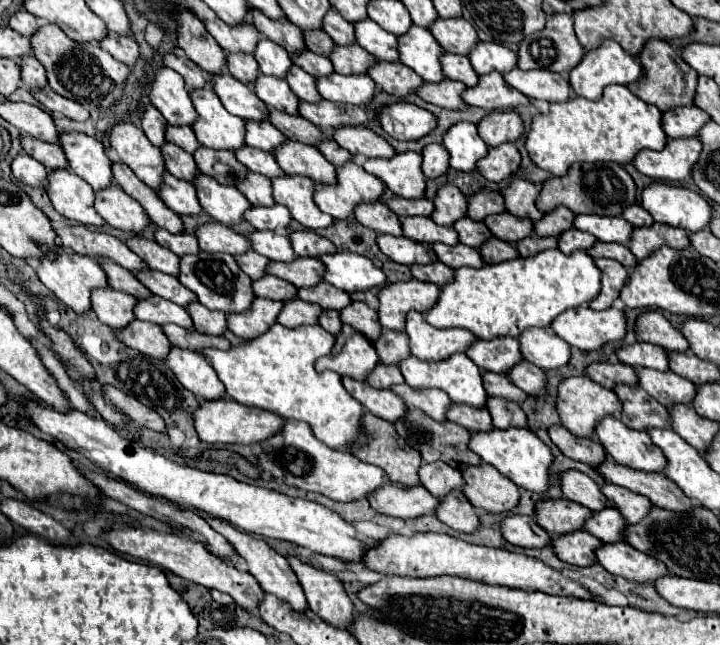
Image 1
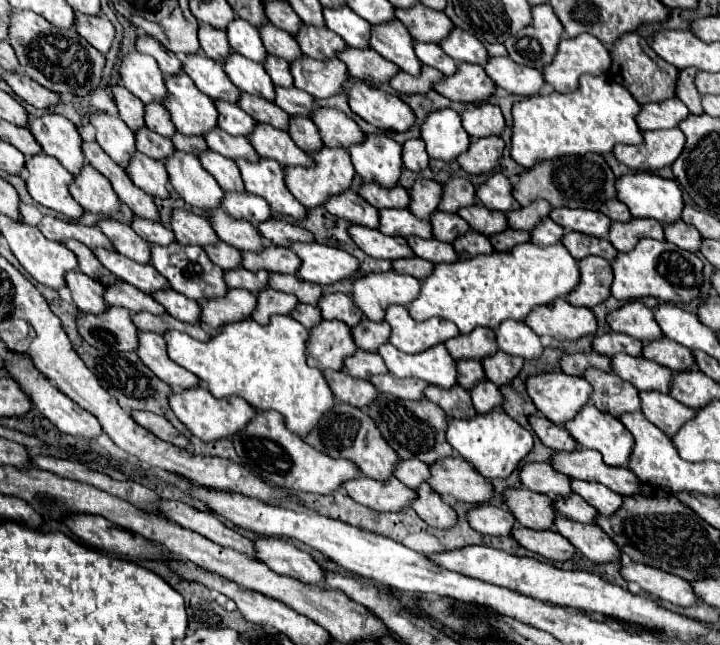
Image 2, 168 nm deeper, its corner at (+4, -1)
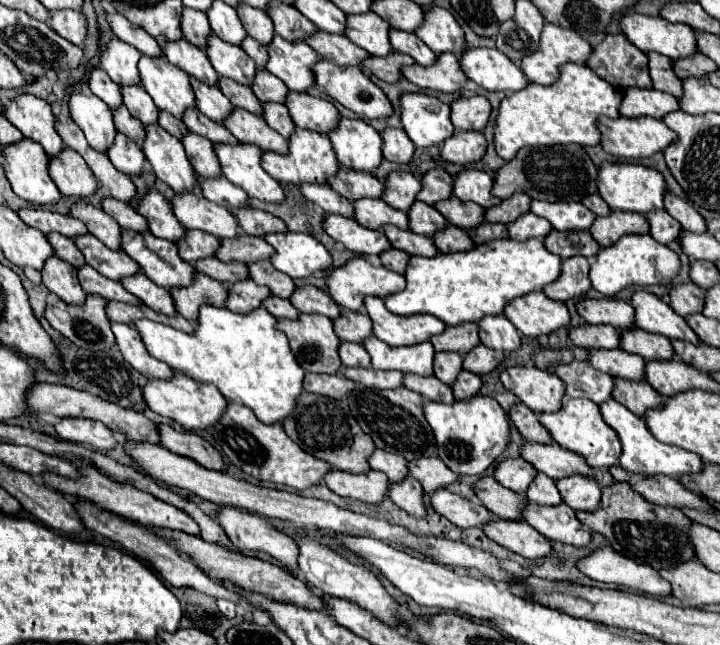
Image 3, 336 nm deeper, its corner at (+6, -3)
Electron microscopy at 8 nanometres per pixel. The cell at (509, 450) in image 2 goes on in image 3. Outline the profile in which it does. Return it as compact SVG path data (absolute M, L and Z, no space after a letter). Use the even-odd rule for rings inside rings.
M474 396L468 402L456 400L454 404L426 402L424 414L438 440L438 456L458 474L482 476L508 450L510 422L494 398Z

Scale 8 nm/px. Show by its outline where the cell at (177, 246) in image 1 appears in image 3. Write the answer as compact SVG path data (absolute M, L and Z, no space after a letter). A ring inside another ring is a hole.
M108 196L102 202L102 210L106 214L110 214L120 224L120 228L136 230L136 232L150 232L148 230L148 222L130 204L126 204L126 202L120 202L120 200Z

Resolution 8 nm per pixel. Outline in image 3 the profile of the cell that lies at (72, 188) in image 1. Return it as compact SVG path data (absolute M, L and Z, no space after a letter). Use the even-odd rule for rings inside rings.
M32 140L4 148L4 170L12 190L34 206L56 204L62 194L48 174L48 154Z

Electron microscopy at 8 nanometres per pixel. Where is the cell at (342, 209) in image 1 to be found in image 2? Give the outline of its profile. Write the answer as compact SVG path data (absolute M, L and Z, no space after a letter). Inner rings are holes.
M322 146L318 152L310 152L310 158L314 160L314 164L310 168L302 168L302 166L288 166L288 168L284 168L286 188L306 208L314 208L318 204L324 204L324 200L328 196L334 196L334 194L340 194L340 192L348 190L350 184L352 184L352 178L354 178L354 166L350 164L350 154L344 148Z

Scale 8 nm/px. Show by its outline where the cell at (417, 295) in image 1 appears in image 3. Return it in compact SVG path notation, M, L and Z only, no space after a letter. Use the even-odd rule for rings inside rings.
M354 258L346 266L334 268L326 276L330 296L346 310L364 310L366 296L386 298L404 290L406 282L402 274L386 268L374 268L366 258Z

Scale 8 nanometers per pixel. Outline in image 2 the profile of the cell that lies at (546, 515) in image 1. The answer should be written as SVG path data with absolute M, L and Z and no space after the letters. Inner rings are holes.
M506 488L502 498L512 516L516 518L516 522L520 522L522 526L532 530L552 528L556 512L548 496L530 492L526 488Z

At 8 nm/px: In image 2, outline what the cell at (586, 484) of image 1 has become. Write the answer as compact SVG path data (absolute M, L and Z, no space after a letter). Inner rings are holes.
M530 462L520 468L520 482L524 488L532 492L546 494L550 498L556 496L568 496L570 490L570 478L562 476L560 472L554 472L554 468L548 462Z

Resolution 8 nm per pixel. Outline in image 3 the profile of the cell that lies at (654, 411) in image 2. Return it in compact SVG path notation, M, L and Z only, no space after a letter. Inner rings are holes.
M614 378L614 382L616 382L616 388L612 392L614 400L624 404L640 418L644 418L648 410L664 406L664 398L646 382L628 382L622 378Z

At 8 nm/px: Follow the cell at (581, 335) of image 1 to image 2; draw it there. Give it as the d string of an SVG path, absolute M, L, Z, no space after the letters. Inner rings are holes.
M558 298L552 304L544 304L540 308L530 310L524 322L538 336L554 338L562 334L566 340L576 340L580 336L596 332L596 318L592 310L572 306L564 298Z

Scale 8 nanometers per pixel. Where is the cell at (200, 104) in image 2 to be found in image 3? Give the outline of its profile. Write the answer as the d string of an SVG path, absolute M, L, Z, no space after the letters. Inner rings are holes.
M142 56L138 62L142 86L152 96L160 110L170 112L174 118L182 118L188 108L196 108L192 94L190 76L184 70L172 66L164 56L148 58Z

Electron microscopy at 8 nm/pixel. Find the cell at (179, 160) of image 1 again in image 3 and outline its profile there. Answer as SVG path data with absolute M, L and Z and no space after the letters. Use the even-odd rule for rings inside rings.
M122 106L122 110L116 110L112 112L114 114L114 122L116 122L116 128L118 132L122 132L124 136L128 136L130 140L142 144L144 142L144 124L138 122L126 106Z

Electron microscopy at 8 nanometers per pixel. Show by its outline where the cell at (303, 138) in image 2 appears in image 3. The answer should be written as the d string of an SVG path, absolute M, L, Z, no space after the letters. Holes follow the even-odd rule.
M262 104L262 108L268 126L288 140L292 136L292 130L296 130L296 124L292 122L288 108L284 104Z

